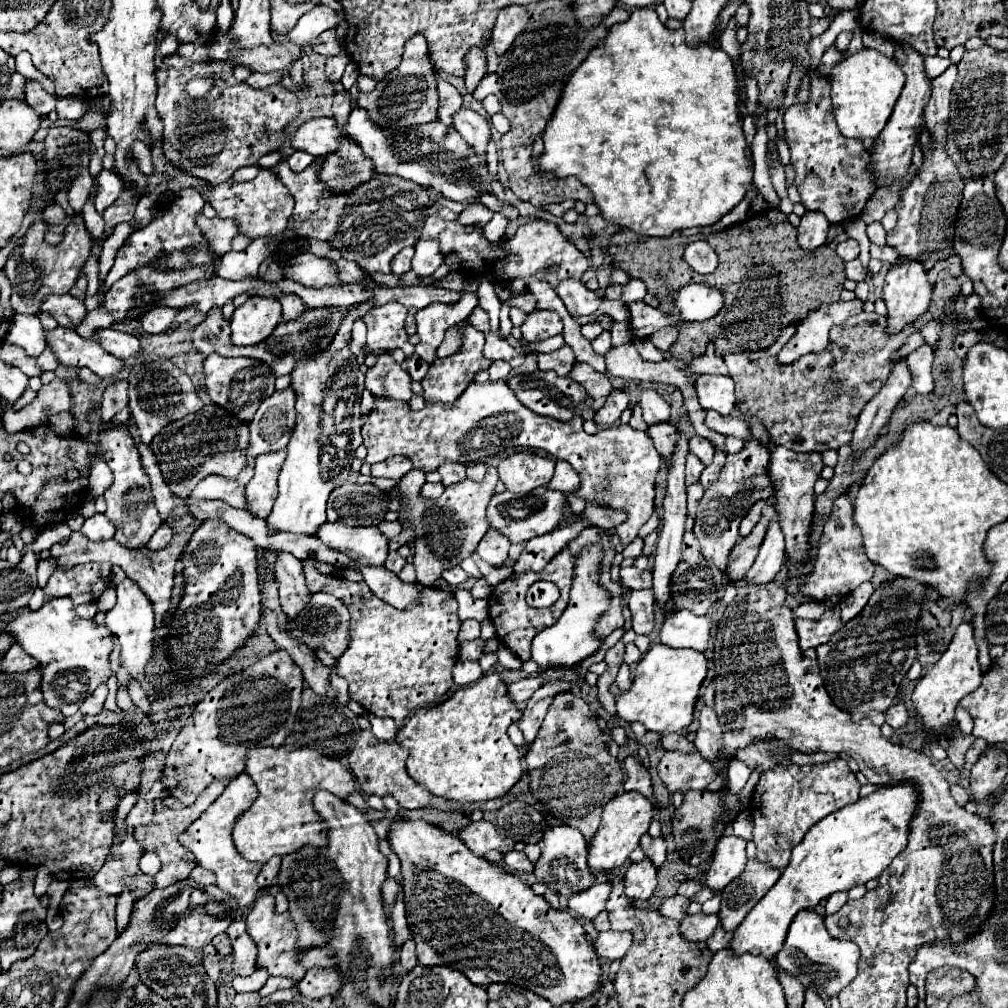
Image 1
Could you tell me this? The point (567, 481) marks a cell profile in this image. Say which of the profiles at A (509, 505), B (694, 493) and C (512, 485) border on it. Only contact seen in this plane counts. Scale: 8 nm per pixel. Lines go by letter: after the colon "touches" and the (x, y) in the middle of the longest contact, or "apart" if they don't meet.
A: touches (555, 489)
B: apart
C: touches (553, 473)

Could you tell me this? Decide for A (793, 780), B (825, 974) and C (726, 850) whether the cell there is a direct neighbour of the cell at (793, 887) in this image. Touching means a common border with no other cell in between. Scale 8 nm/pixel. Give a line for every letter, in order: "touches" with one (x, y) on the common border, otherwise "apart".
A: touches (811, 827)
B: touches (788, 930)
C: apart

